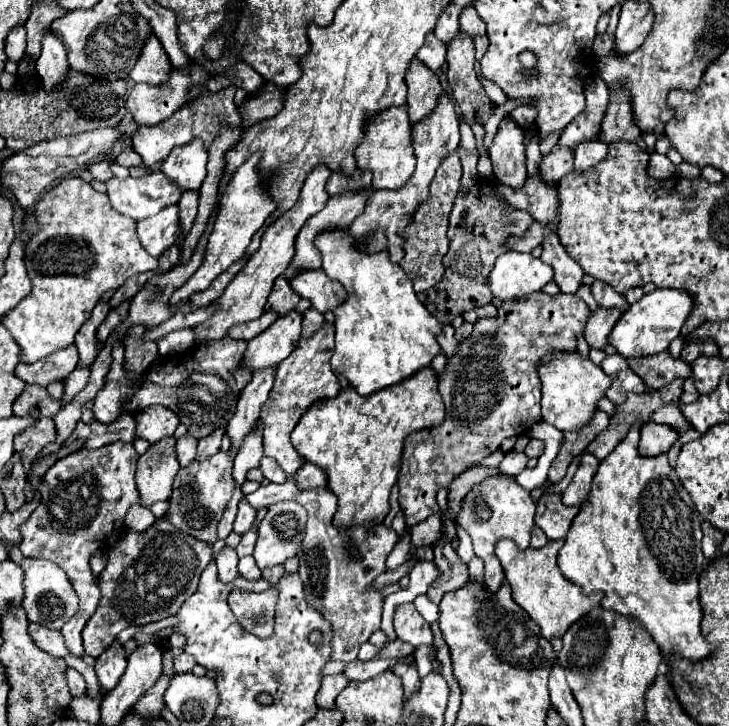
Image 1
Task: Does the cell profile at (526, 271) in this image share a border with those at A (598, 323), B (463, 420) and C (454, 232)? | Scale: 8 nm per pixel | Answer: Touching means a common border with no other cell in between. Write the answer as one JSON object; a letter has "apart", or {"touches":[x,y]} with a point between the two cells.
{"A":"apart","B":{"touches":[522,297]},"C":{"touches":[490,271]}}

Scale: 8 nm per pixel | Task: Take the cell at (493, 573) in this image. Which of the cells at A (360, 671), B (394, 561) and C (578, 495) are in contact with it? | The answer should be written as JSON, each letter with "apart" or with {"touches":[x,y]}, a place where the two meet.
{"A":"apart","B":"apart","C":"apart"}

